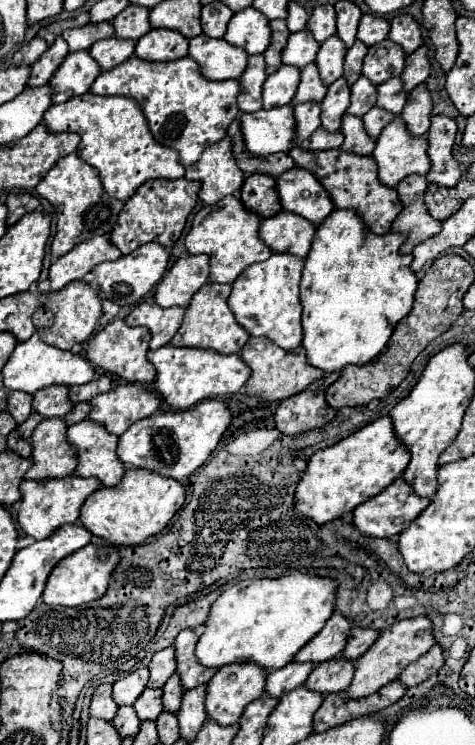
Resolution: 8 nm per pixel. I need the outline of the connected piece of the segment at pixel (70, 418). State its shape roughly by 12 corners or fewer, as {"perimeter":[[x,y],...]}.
{"perimeter":[[88,402],[76,404],[66,416],[66,424],[78,424],[88,416]]}

